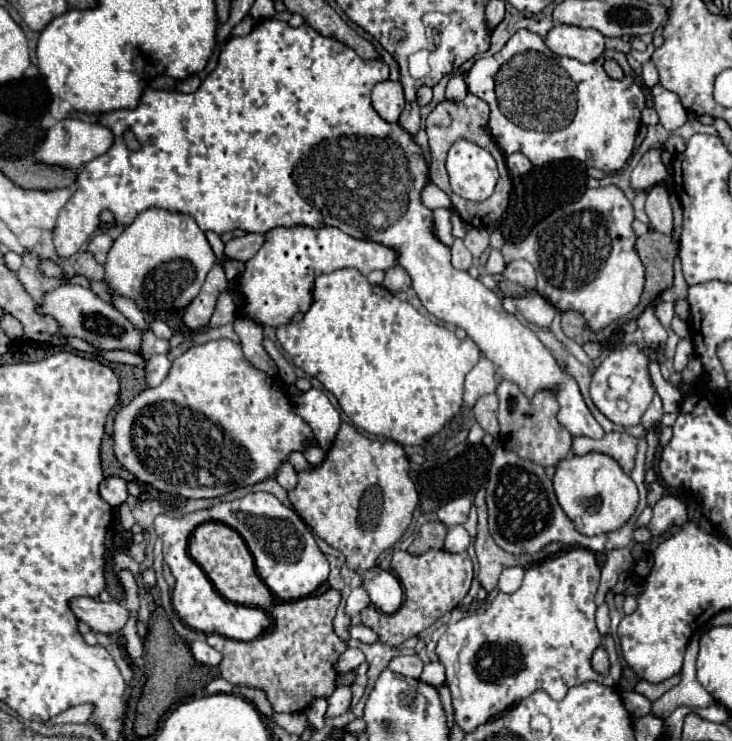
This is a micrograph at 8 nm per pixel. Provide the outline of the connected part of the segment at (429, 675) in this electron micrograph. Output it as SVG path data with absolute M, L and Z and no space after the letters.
M434 661L434 663L428 663L420 675L420 679L432 687L438 687L444 683L444 667L440 661Z

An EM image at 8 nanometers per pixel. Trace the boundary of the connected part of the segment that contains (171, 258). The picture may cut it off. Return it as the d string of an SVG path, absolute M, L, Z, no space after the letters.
M146 209L114 241L104 263L104 281L116 295L132 299L142 311L172 311L194 301L214 263L216 255L190 215Z

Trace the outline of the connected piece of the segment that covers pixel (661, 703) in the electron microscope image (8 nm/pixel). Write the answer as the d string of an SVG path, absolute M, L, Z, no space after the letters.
M696 633L688 643L680 683L652 703L652 713L656 717L668 717L680 705L686 705L686 707L710 707L710 705L714 705L714 699L710 697L710 693L696 679L698 643L700 643L700 633Z

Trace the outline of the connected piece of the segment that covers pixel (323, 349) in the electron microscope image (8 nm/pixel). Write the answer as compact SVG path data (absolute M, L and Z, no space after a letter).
M338 269L320 275L312 295L314 303L308 313L296 323L278 327L276 339L296 367L336 395L342 411L356 427L400 445L420 447L426 437L436 435L460 411L464 377L480 359L480 351L472 339L458 339L454 331L432 323L408 301L400 301L384 287L370 285L356 269Z

